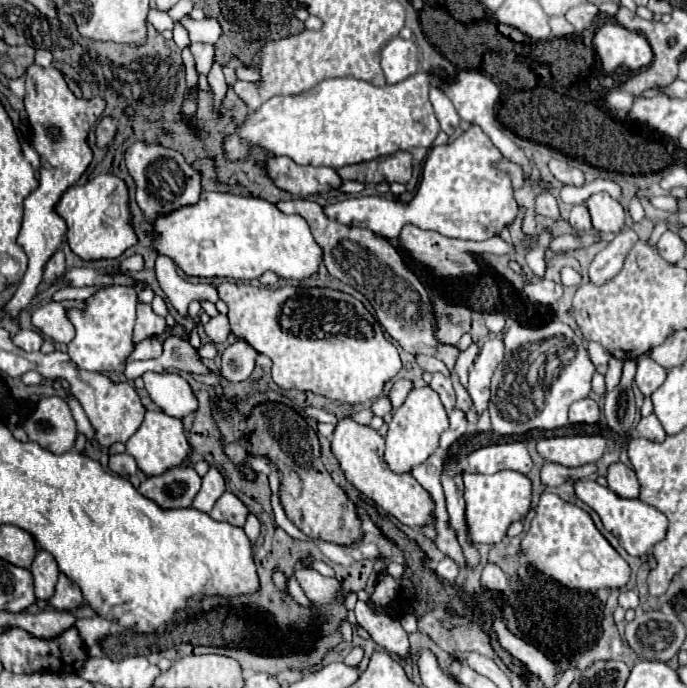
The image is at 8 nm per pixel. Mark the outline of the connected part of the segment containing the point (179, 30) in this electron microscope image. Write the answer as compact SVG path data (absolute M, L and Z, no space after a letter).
M176 23L176 27L174 27L174 43L180 47L180 49L184 49L184 47L190 47L190 39L188 39L188 31L180 25L180 23Z

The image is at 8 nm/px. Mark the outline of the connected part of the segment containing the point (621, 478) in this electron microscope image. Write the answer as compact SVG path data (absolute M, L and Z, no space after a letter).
M614 463L608 469L608 487L624 499L638 499L640 493L640 485L636 479L636 473L632 469L628 469L622 463Z

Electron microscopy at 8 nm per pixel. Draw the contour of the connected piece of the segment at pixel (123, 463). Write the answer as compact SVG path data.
M128 453L111 455L109 457L108 466L114 473L118 473L118 475L122 475L122 477L130 477L130 475L134 475L134 473L138 471L134 457L128 455Z

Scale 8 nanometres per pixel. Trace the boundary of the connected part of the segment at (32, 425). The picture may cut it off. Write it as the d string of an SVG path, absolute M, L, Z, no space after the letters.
M46 397L38 403L34 415L24 425L28 439L40 443L52 453L66 453L76 441L76 423L72 423L70 407L60 397Z

